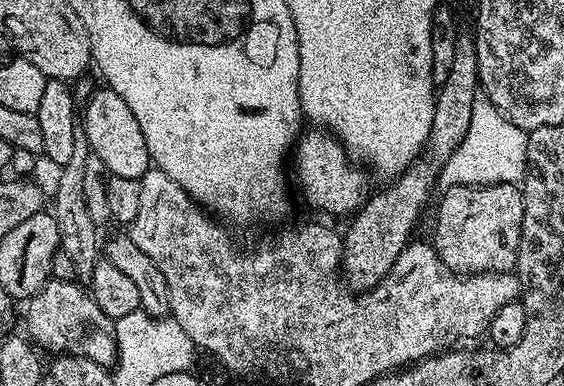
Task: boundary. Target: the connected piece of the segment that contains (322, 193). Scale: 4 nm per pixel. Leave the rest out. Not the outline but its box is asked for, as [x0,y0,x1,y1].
[294,128,369,214]

